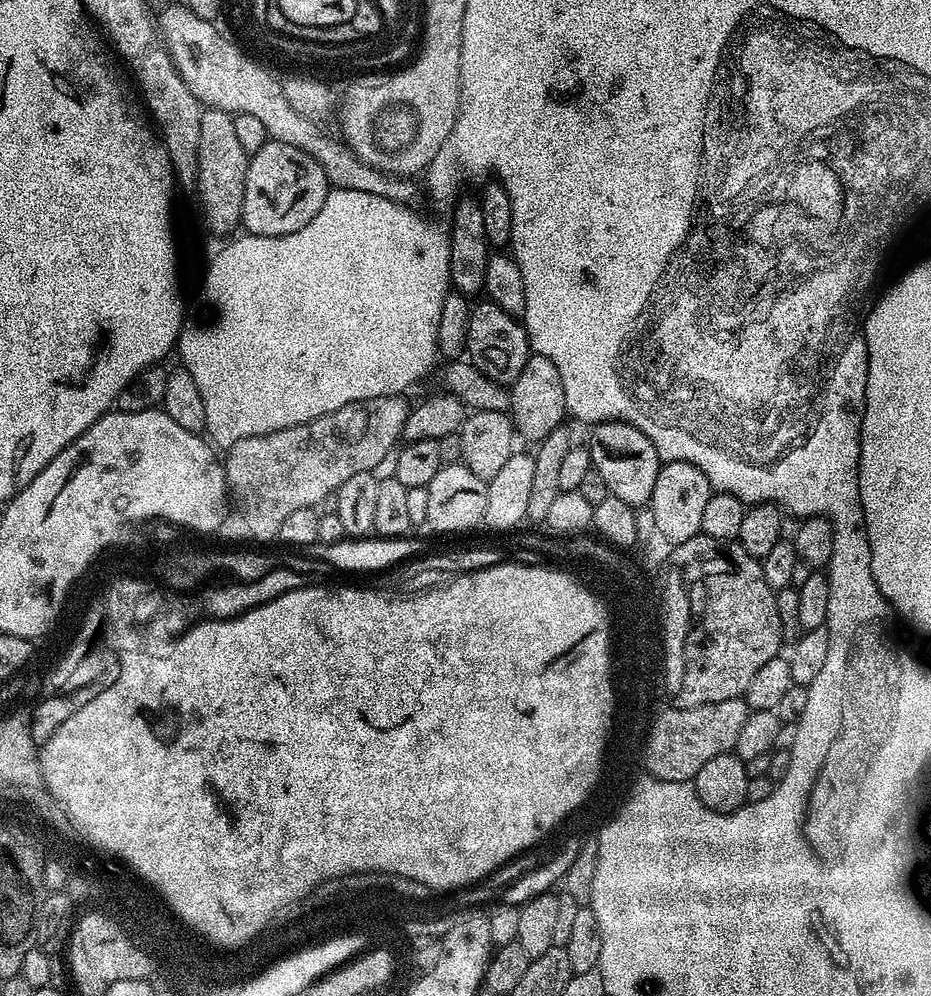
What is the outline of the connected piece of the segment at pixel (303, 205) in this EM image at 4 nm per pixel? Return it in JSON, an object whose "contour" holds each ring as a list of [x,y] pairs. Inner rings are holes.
{"contour":[[[274,139],[251,153],[246,170],[246,186],[242,198],[242,228],[253,236],[281,236],[302,230],[326,202],[330,185],[322,166],[298,146],[288,146]]]}

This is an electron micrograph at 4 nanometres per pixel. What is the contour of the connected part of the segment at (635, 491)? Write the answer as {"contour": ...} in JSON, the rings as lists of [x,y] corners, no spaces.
{"contour":[[[601,420],[591,425],[589,432],[592,433],[586,437],[586,443],[592,466],[595,472],[602,474],[602,482],[606,482],[609,493],[631,506],[647,505],[662,463],[654,442],[624,420]]]}

